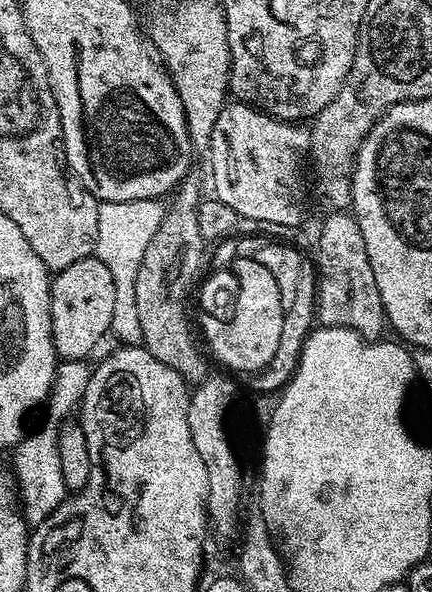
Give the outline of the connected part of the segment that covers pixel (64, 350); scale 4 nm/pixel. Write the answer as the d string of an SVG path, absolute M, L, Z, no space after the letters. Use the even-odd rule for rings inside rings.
M95 256L83 258L70 268L59 271L51 279L52 299L50 300L50 316L52 317L52 343L61 359L87 359L88 353L103 340L112 329L114 320L114 280L110 277L110 268L102 264Z

